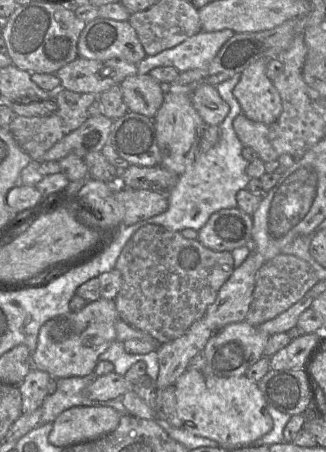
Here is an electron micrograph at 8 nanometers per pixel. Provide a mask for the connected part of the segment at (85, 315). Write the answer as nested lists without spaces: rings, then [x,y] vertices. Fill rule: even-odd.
[[[100,298],[88,302],[85,307],[78,311],[70,311],[67,314],[57,316],[44,323],[38,333],[37,347],[31,353],[31,369],[47,372],[51,378],[59,379],[73,376],[86,376],[94,372],[98,358],[107,348],[116,341],[115,323],[119,314],[114,300]]]

